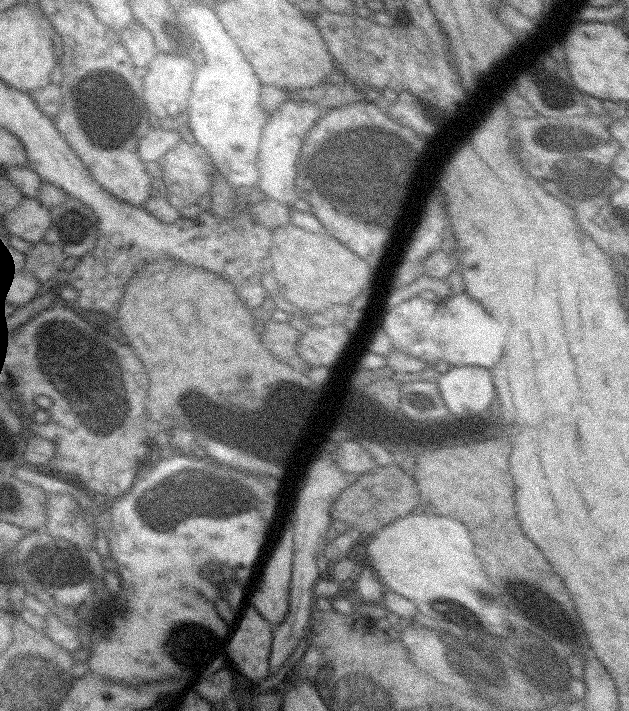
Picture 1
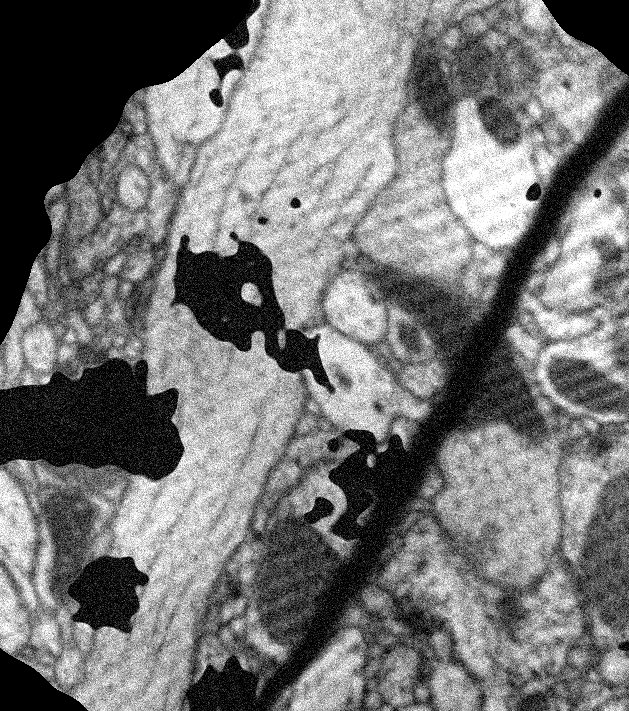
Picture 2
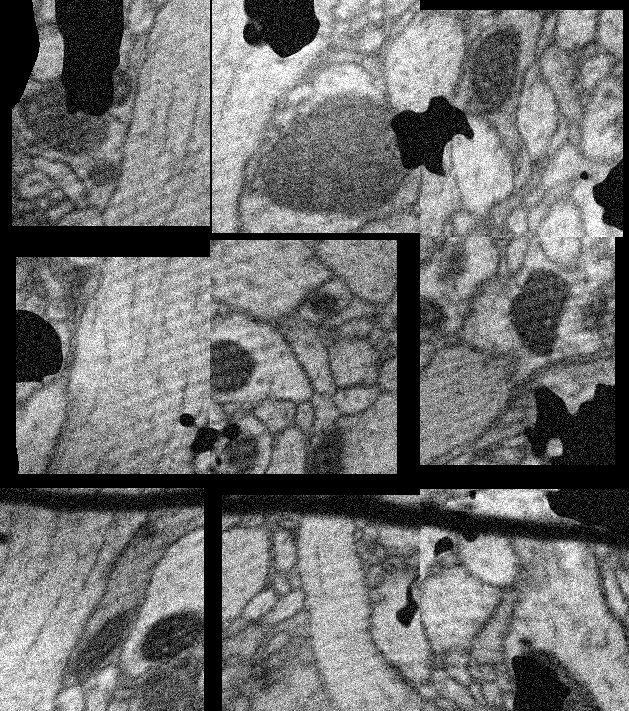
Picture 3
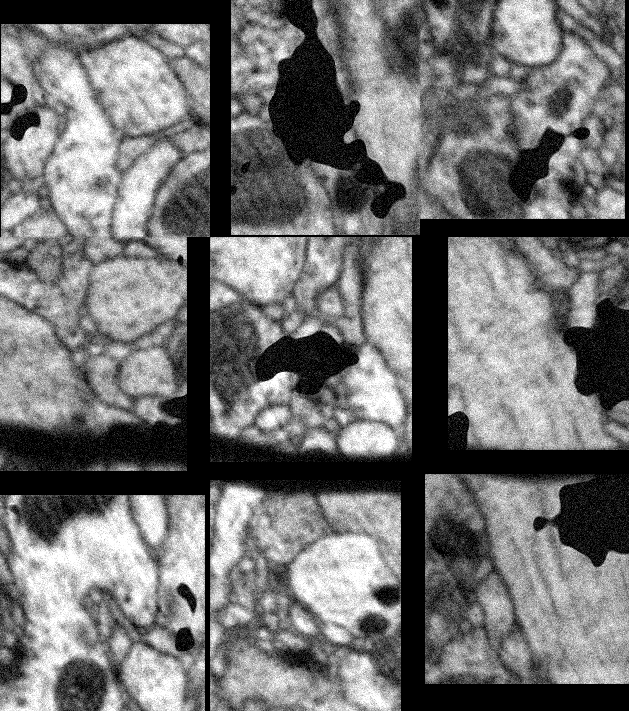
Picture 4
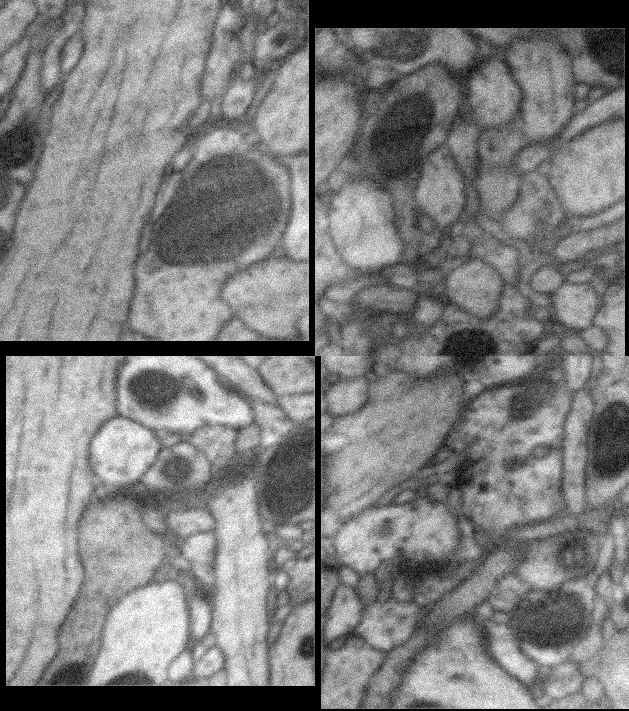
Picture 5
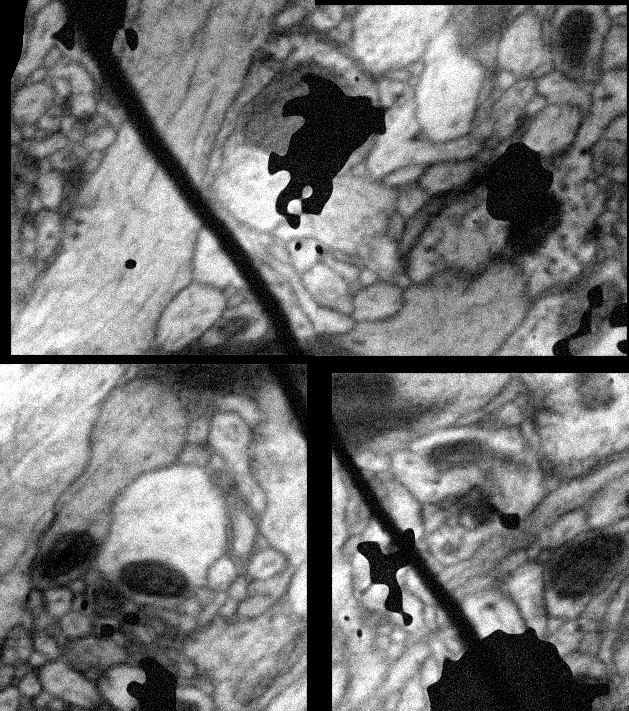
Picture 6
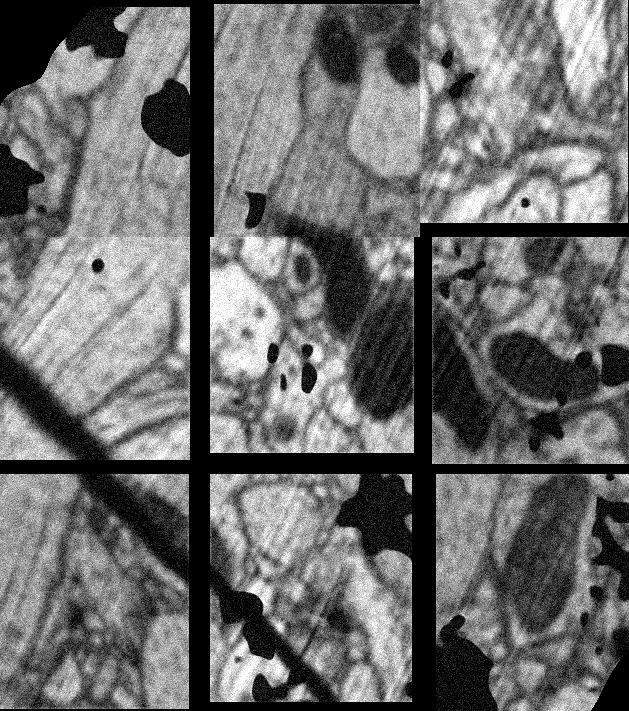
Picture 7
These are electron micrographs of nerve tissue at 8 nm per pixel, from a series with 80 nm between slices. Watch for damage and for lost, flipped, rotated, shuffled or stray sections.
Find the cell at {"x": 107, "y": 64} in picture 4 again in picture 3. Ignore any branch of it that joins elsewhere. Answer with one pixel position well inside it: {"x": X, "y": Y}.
{"x": 420, "y": 77}

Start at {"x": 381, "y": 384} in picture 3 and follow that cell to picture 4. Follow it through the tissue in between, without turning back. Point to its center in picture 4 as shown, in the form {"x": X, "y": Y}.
{"x": 101, "y": 370}

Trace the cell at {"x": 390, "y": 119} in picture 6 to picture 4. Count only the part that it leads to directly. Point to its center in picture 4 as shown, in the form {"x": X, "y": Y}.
{"x": 134, "y": 200}

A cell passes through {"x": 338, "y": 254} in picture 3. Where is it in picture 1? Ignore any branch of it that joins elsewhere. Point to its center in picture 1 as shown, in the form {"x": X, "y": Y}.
{"x": 310, "y": 269}

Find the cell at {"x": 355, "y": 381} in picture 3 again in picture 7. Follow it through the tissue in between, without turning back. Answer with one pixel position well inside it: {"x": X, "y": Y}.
{"x": 322, "y": 436}

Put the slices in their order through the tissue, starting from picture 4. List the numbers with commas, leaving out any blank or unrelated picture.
4, 1, 7, 2, 6, 5, 3

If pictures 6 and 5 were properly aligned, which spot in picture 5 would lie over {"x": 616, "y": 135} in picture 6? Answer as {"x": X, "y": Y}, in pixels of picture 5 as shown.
{"x": 537, "y": 285}

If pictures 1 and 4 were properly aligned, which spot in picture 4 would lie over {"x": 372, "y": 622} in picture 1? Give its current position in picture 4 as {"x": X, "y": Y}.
{"x": 309, "y": 656}

